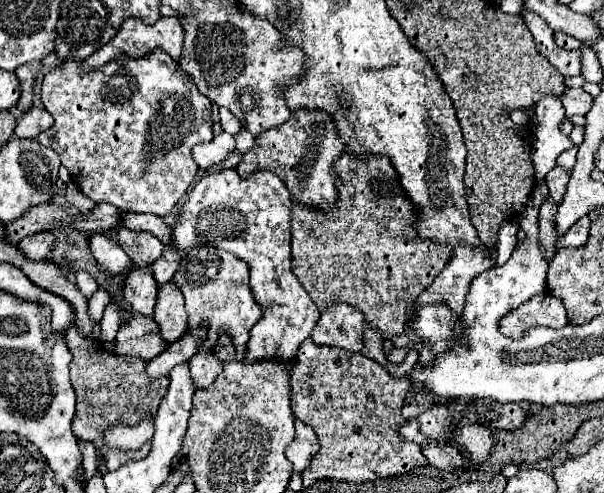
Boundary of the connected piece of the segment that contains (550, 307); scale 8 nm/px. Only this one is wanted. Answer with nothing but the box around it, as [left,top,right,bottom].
[500,291,568,339]

